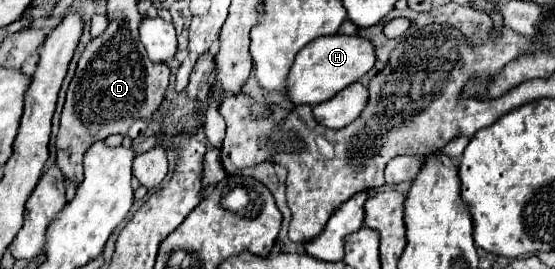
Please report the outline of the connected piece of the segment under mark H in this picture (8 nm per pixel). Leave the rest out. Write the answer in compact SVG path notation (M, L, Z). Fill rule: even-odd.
M329 35L329 37L319 37L311 41L307 47L303 47L297 57L295 65L291 67L289 73L289 99L295 105L309 103L309 105L319 105L331 97L335 97L341 89L347 85L359 81L367 71L373 69L377 61L375 55L375 45L371 39L361 37L361 35Z

